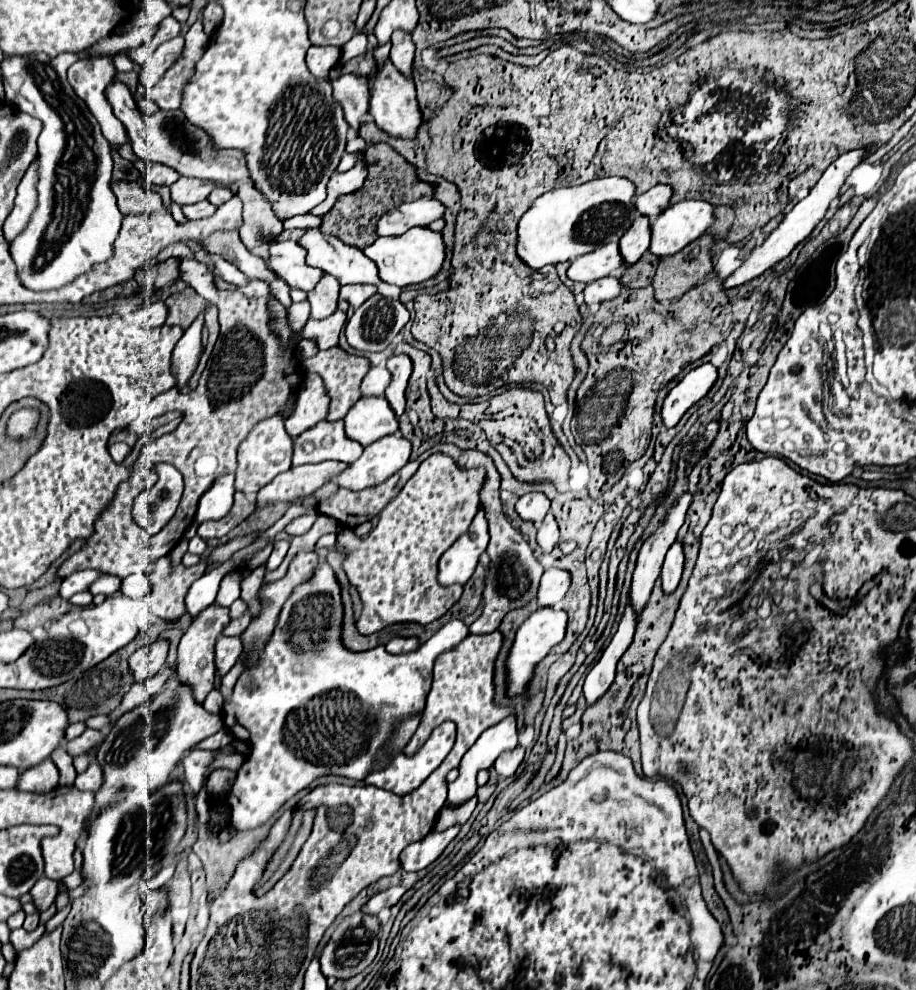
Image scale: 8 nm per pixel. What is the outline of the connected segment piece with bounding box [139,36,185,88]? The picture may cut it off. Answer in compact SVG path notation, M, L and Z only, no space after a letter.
M177 36L177 38L171 38L167 42L163 42L153 52L153 56L141 66L141 70L139 70L139 82L145 88L153 88L165 76L165 72L181 58L183 48L185 48L183 36Z

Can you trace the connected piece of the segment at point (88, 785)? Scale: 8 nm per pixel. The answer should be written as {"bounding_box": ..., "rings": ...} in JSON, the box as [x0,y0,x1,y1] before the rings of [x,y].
{"bounding_box":[75,762,103,792],"rings":[[[91,762],[89,768],[77,776],[75,786],[81,790],[93,790],[97,792],[103,786],[103,768],[97,762]]]}

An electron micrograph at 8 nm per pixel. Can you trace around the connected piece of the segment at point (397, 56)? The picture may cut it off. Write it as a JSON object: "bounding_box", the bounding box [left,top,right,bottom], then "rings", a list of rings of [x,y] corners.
{"bounding_box":[391,32,415,78],"rings":[[[395,32],[391,40],[391,62],[395,68],[405,76],[413,78],[413,58],[415,58],[415,44],[411,40],[411,34],[407,32]]]}

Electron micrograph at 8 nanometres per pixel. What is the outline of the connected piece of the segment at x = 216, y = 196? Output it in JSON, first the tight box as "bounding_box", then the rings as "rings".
{"bounding_box":[209,184,233,206],"rings":[[[219,184],[219,186],[209,194],[209,202],[213,202],[215,206],[221,206],[221,204],[227,202],[231,196],[233,196],[233,190],[231,190],[231,188],[225,188],[225,186]]]}

